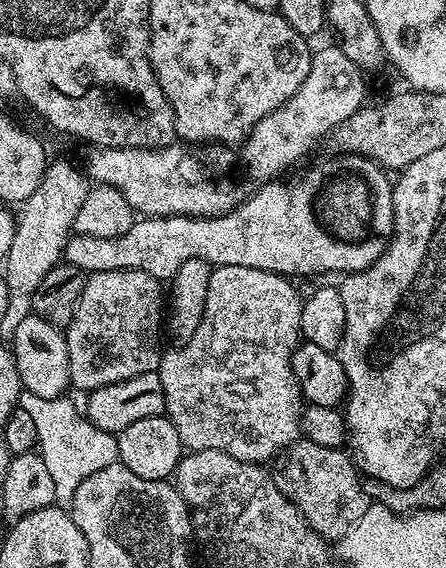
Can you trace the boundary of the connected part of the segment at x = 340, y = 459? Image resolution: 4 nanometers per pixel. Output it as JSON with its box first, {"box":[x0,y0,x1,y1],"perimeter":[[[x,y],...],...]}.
{"box":[280,438,371,541],"perimeter":[[[304,438],[294,440],[284,456],[285,469],[280,479],[285,495],[301,511],[311,530],[325,537],[326,541],[340,540],[351,526],[355,526],[355,522],[359,522],[359,518],[363,518],[371,503],[352,459],[341,448],[319,446]]]}

